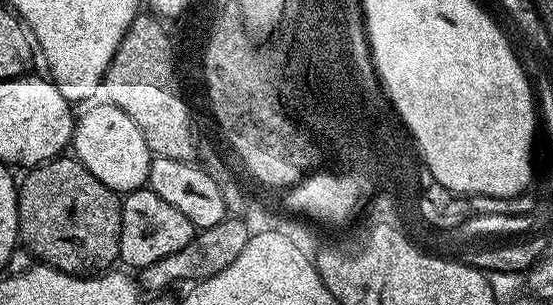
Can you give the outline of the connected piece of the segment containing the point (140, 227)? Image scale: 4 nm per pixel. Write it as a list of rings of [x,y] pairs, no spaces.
[[[141,188],[133,190],[132,193],[123,195],[120,208],[120,256],[119,261],[125,267],[136,266],[143,268],[162,260],[162,256],[170,256],[194,237],[194,227],[178,208],[166,204],[162,196],[158,196],[154,191]]]

